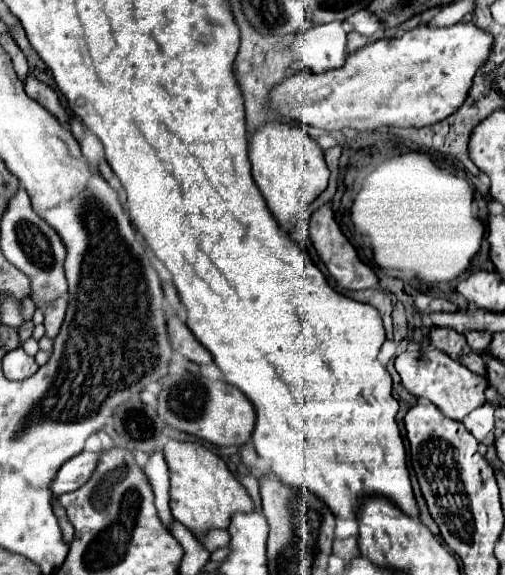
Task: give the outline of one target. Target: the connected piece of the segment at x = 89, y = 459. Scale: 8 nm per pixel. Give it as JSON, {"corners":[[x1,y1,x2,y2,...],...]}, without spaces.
{"corners":[[83,451,79,455,75,455,73,459,65,461,63,467,57,473,57,479,53,481,53,495,63,495,63,493,71,493,79,487,83,487,89,477,93,475,97,463,99,463,99,455,101,453,93,453,93,451]]}

